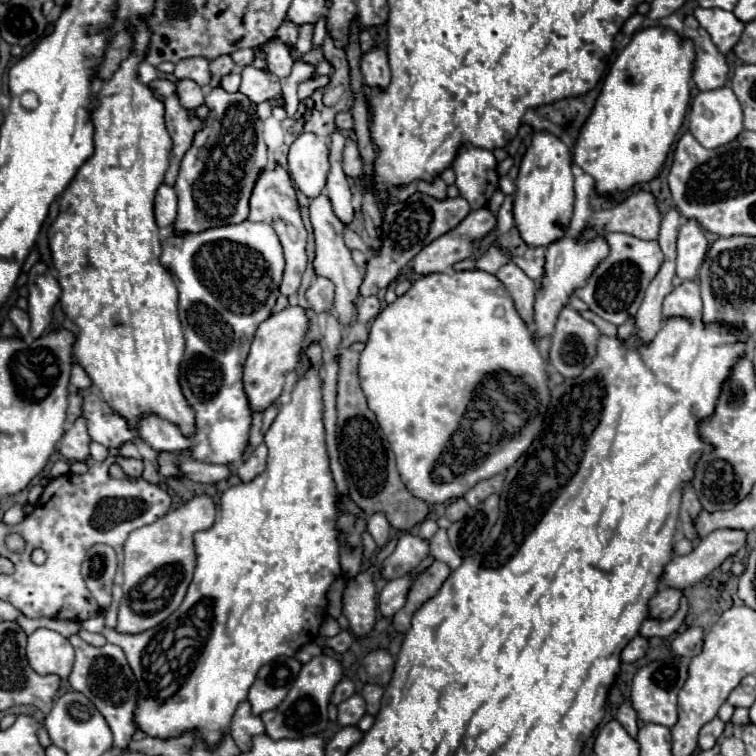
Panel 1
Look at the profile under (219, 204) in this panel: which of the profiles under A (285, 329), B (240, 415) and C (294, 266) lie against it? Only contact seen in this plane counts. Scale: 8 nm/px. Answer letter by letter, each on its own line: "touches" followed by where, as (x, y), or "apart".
A: apart
B: touches (208, 228)
C: touches (252, 190)

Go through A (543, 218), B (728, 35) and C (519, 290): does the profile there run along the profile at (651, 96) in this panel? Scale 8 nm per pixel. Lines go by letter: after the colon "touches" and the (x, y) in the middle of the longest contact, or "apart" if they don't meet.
A: touches (571, 155)
B: apart
C: apart

